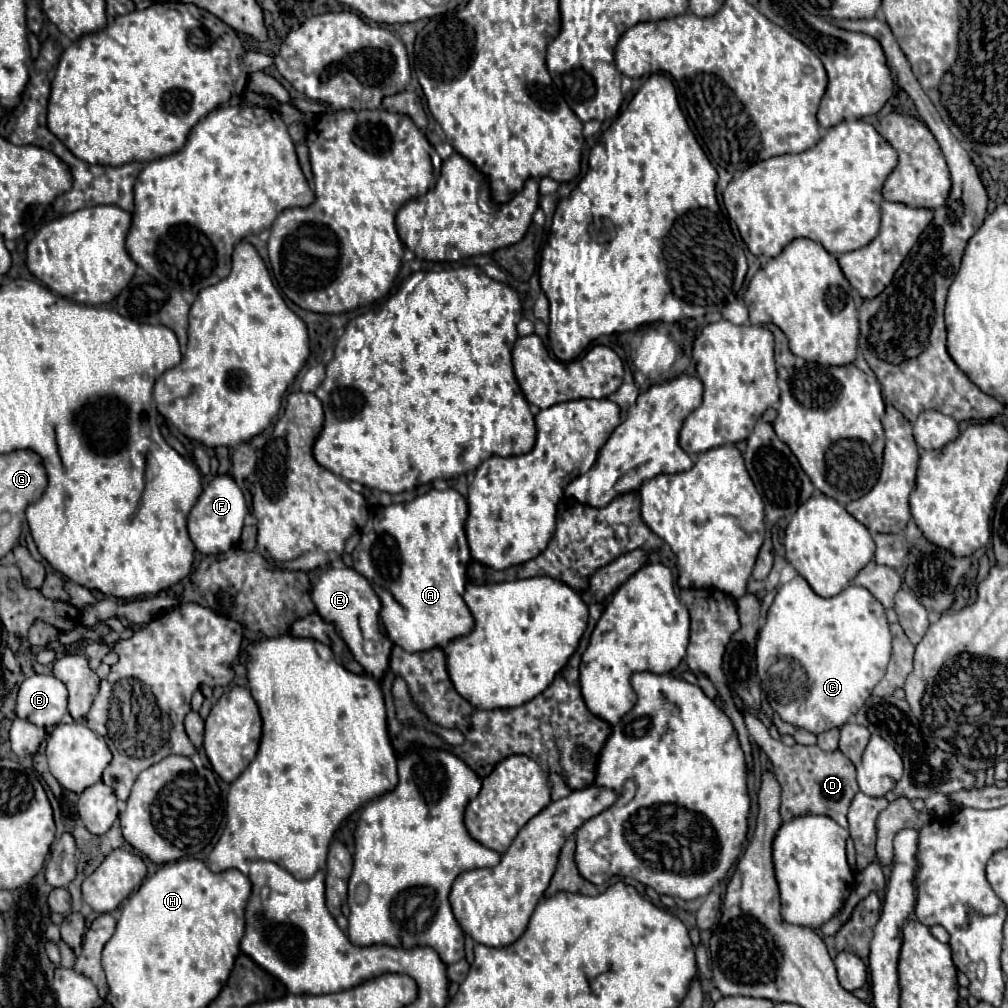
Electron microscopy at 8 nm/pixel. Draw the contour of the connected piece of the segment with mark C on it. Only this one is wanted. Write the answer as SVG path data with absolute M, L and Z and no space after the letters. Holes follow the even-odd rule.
M802 576L792 578L790 582L778 588L756 644L758 676L762 678L762 690L766 692L768 704L780 714L784 722L790 722L796 728L804 728L812 734L820 734L830 728L840 728L866 704L874 686L886 674L886 666L892 652L890 640L892 636L888 630L884 606L866 588L846 586L840 594L832 598L822 598L810 588L810 584ZM802 670L806 670L808 688L804 688Z

